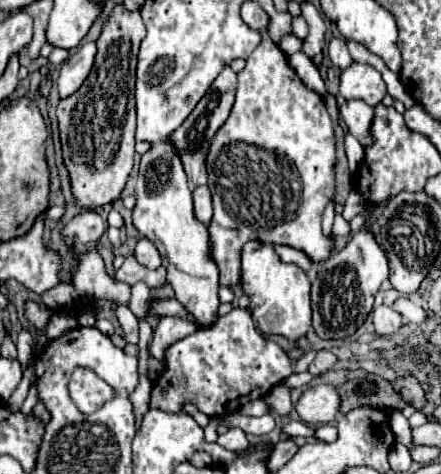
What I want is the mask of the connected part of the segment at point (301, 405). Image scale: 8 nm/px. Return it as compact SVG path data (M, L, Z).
M319 384L307 388L295 408L303 422L317 426L333 422L339 414L339 406L341 406L341 396L337 394L337 390L329 384Z

